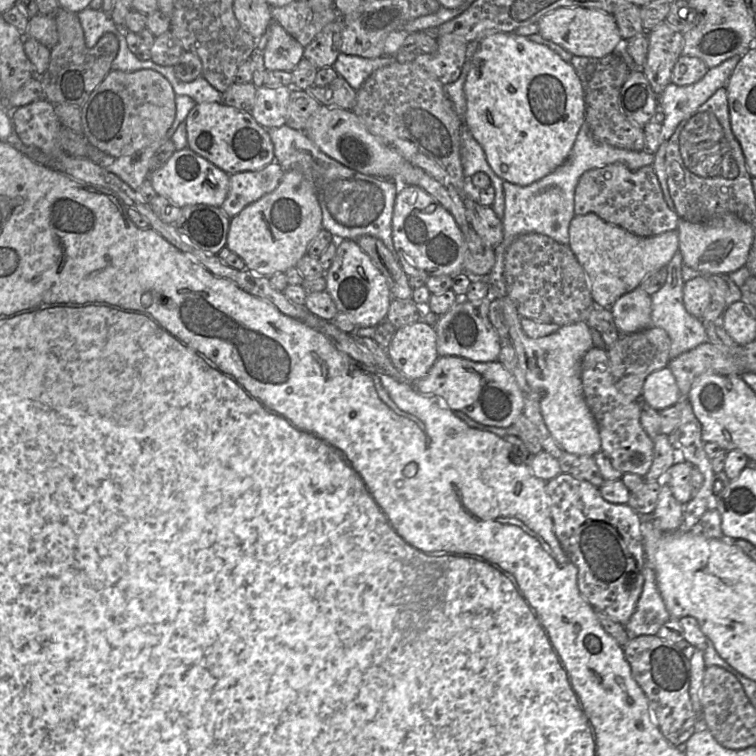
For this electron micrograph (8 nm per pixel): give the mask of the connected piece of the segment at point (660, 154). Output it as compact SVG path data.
M733 56L720 65L710 68L704 77L691 85L688 86L678 86L673 83L670 83L663 93L658 97L658 106L663 111L665 115L665 120L662 124L661 130L661 145L658 151L654 154L654 162L652 164L655 174L659 180L664 200L671 211L676 212L675 205L670 196L668 185L667 185L667 175L666 175L666 165L665 165L665 156L668 141L675 132L678 125L690 114L696 111L700 106L702 106L718 89L726 87L730 76L735 70L737 64L739 63L741 56Z

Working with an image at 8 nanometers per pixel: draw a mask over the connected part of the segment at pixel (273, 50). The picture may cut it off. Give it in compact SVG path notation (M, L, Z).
M278 22L270 23L270 38L264 50L264 65L269 71L292 72L304 57L303 47Z

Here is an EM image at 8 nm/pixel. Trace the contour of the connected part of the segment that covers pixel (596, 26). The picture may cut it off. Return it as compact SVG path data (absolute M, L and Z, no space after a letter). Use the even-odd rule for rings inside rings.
M561 7L542 16L537 22L539 34L561 46L573 56L599 59L617 51L622 39L612 14L583 7Z

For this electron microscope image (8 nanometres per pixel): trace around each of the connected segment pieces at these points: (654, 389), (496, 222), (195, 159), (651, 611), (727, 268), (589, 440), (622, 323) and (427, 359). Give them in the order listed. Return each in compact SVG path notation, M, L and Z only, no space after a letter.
M667 367L650 374L643 385L641 400L657 411L677 405L682 395L672 371Z
M470 197L463 199L469 225L490 247L495 248L503 238L502 221L491 206L483 206Z
M185 148L175 151L161 168L150 173L149 179L157 195L179 208L196 204L221 207L228 195L229 176L190 148Z
M644 552L644 585L634 613L624 625L631 638L641 635L656 635L671 616L658 591L654 570L647 562Z
M720 214L702 223L679 219L676 230L684 264L702 274L731 275L747 263L753 241L753 230L735 214Z
M507 296L498 299L503 301L503 315L518 362L528 384L540 395L540 410L549 432L567 453L596 455L601 451L599 428L585 401L580 375L581 360L593 347L591 328L586 322L576 322L561 326L547 336L530 338L522 329L522 317L514 303Z
M641 287L624 294L609 308L621 335L648 329L651 324L651 296Z
M421 319L398 328L386 351L394 366L415 383L426 376L439 358L434 325Z

